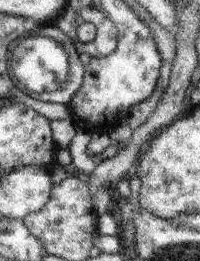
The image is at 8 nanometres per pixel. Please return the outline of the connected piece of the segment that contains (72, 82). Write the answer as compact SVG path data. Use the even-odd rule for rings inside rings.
M43 25L40 27L39 32L58 41L65 48L70 63L69 75L55 91L27 93L27 95L31 95L33 99L40 99L41 101L68 104L82 86L86 66L79 59L80 53L76 50L73 40L68 35L65 35L58 27L54 25Z

